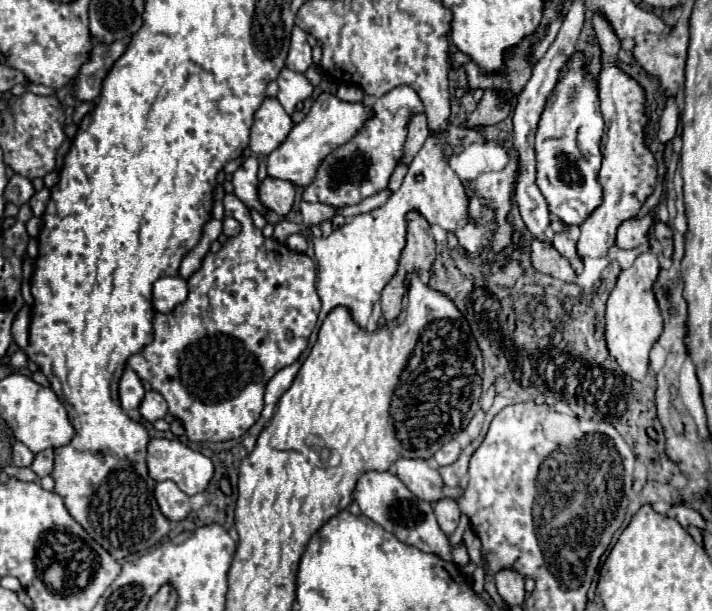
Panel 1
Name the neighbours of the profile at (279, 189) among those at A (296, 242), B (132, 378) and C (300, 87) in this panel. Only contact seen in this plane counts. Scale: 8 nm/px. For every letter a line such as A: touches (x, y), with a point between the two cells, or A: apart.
A: apart
B: apart
C: apart

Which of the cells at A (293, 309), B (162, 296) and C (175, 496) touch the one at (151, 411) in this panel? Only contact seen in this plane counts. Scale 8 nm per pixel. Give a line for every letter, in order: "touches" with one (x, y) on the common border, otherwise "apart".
A: touches (163, 397)
B: apart
C: apart

